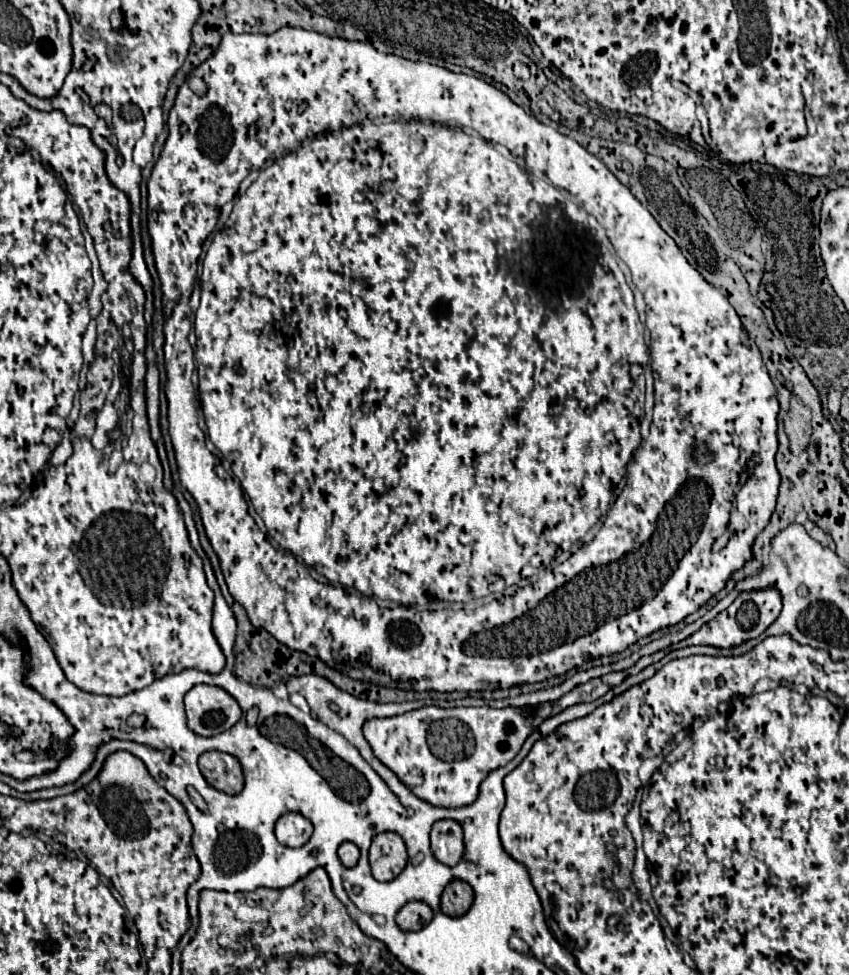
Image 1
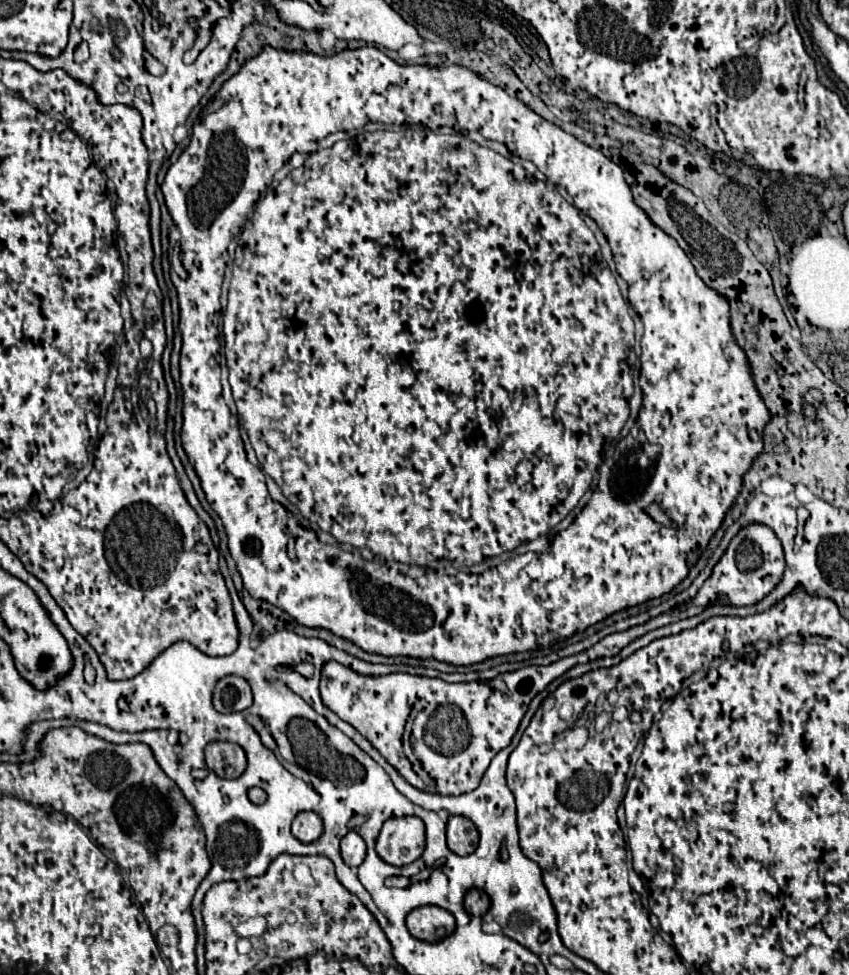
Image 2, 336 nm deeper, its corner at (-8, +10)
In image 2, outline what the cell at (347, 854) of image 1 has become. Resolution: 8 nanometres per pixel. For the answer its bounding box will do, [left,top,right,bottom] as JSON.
[340,830,366,866]

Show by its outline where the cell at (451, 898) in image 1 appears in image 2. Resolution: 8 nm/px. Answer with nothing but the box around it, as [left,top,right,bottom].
[464,888,490,916]

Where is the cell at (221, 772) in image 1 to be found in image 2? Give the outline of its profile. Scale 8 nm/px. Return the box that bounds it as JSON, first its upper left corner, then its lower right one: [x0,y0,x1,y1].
[206,742,246,778]

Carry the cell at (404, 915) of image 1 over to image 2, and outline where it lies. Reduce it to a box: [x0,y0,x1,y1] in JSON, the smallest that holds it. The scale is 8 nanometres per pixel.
[406,906,456,942]

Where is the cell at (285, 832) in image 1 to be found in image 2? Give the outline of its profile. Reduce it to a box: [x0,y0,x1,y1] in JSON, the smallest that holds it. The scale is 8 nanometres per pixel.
[292,812,322,842]

